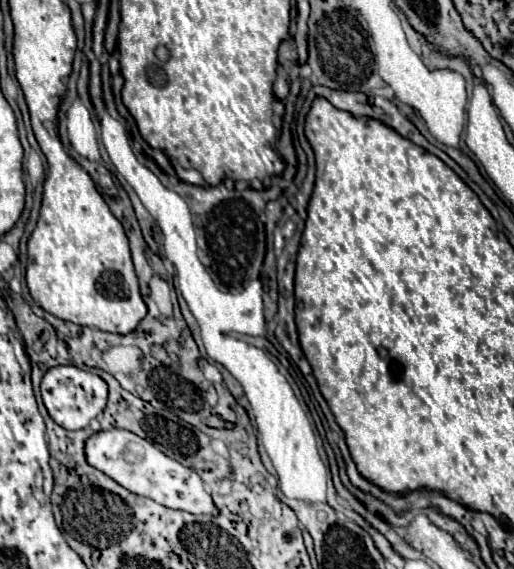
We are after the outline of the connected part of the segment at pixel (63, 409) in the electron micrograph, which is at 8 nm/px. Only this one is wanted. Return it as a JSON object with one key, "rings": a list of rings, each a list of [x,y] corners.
{"rings":[[[71,364],[69,366],[55,366],[55,368],[47,370],[41,380],[43,404],[49,412],[49,416],[65,430],[87,428],[89,422],[95,416],[99,416],[99,412],[103,412],[107,408],[107,394],[109,394],[109,390],[107,390],[107,382],[103,378],[99,378],[93,372],[79,370]]]}

